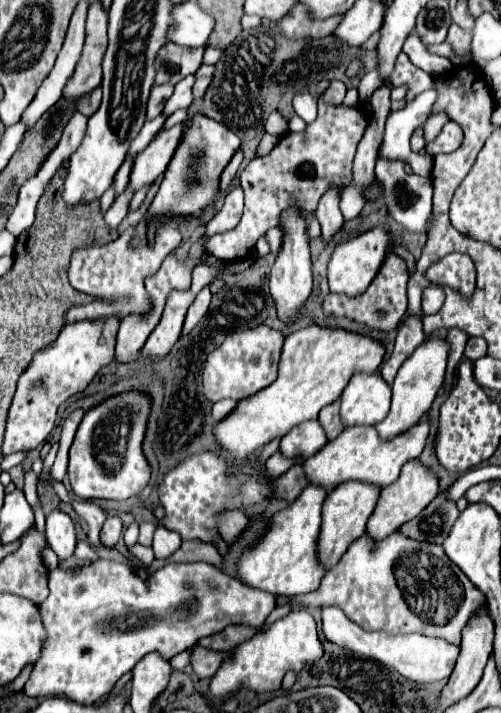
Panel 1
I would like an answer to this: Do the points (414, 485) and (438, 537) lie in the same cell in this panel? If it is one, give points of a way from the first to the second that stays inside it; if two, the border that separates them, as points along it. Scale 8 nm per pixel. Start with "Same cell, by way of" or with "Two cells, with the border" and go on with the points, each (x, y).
Two cells, with the border (400, 530), (408, 521), (417, 517), (420, 511), (423, 511), (434, 500), (434, 497), (438, 496), (439, 490)

